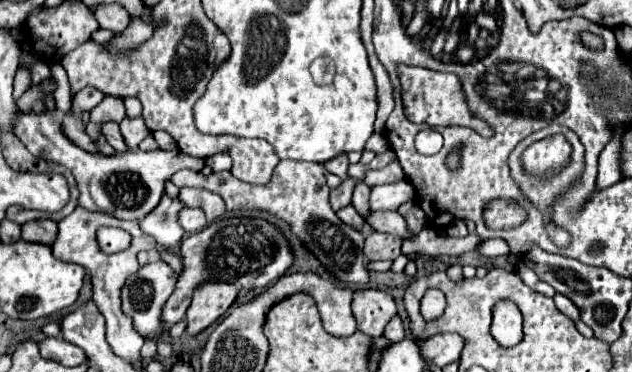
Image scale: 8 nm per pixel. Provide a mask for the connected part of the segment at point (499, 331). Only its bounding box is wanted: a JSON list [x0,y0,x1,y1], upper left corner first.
[491,301,523,347]

